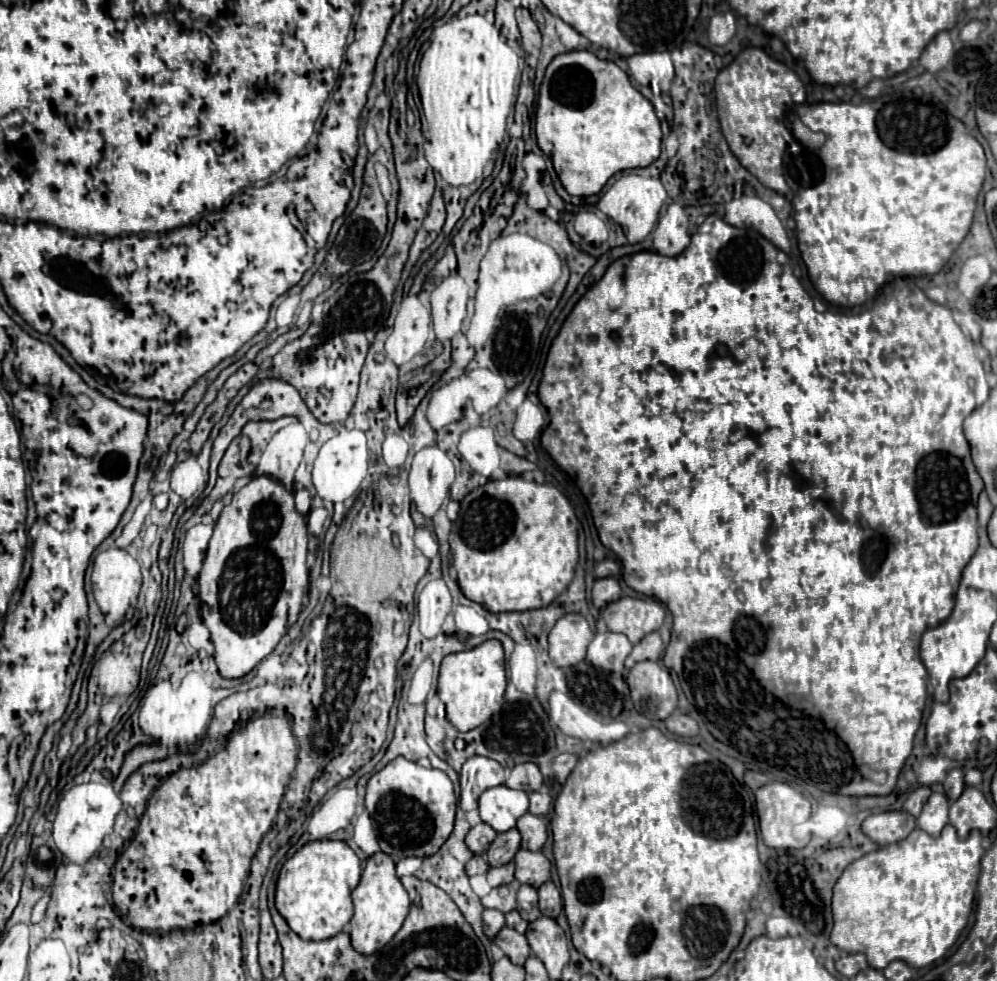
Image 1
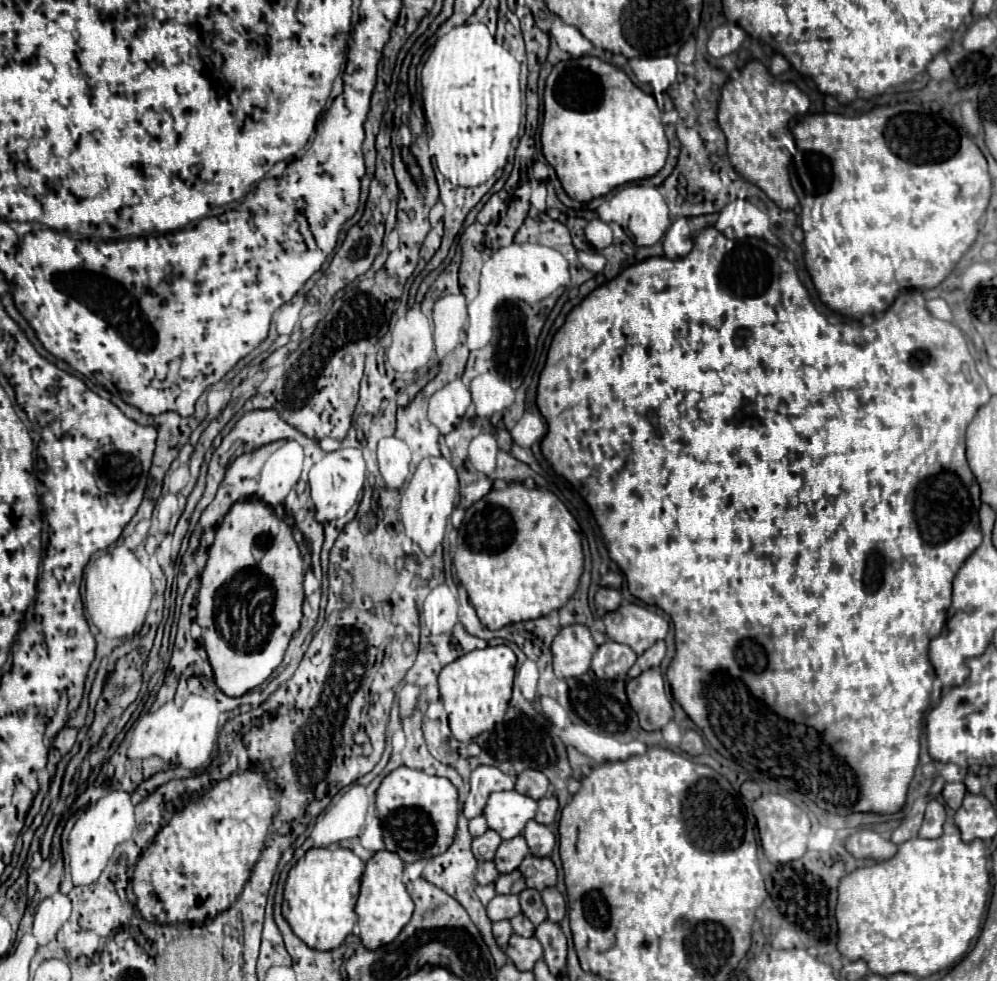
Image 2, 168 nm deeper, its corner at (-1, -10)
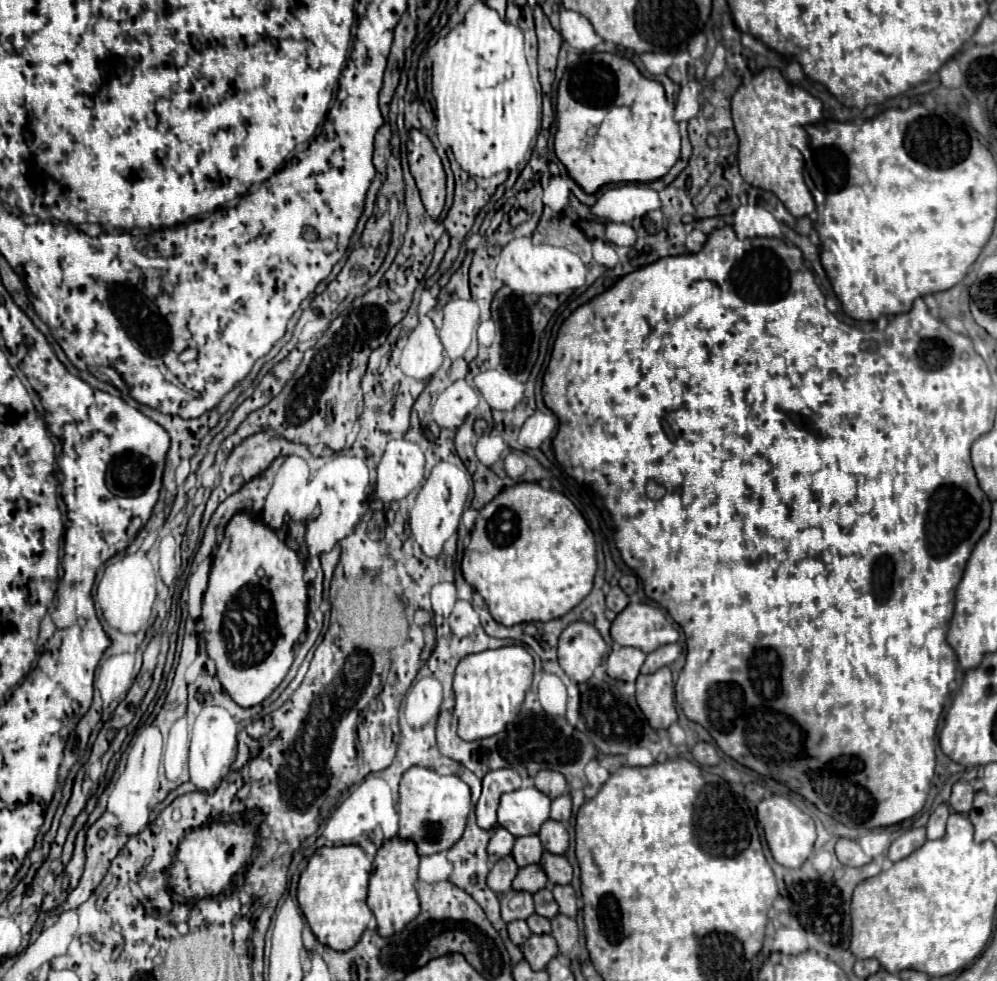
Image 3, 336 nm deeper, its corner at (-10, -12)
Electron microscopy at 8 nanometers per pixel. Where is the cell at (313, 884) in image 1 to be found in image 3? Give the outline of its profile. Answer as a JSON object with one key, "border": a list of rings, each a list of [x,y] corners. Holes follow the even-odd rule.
{"border":[[[358,845],[320,847],[312,855],[308,867],[300,875],[298,903],[320,943],[336,951],[348,951],[360,941],[372,919],[372,911],[366,905],[370,871],[372,861]]]}

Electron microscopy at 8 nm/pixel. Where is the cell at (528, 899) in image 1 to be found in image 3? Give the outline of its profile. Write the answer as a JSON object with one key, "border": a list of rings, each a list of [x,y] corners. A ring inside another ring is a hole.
{"border":[[[548,887],[534,893],[534,907],[536,907],[538,915],[548,917],[548,919],[552,919],[558,913],[558,903],[554,901],[554,895]]]}

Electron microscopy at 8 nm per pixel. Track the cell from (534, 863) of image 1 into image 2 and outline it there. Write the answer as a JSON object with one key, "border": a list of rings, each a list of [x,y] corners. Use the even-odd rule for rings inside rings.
{"border":[[[527,855],[521,861],[519,871],[523,873],[527,887],[537,889],[537,891],[543,891],[547,887],[553,887],[557,883],[557,869],[555,869],[555,865],[551,863],[549,857]]]}

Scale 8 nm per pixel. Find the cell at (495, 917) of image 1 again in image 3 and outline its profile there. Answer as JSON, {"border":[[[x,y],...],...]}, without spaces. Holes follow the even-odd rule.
{"border":[[[512,921],[512,923],[508,923],[508,933],[510,933],[512,943],[516,943],[516,945],[522,945],[532,935],[532,931],[526,925],[526,921]]]}

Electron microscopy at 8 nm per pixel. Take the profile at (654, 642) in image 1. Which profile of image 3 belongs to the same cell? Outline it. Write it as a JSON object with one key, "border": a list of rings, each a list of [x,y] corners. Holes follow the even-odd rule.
{"border":[[[670,643],[670,645],[662,645],[656,651],[648,653],[644,665],[642,665],[642,673],[654,673],[664,665],[672,665],[682,653],[682,647],[678,643]]]}

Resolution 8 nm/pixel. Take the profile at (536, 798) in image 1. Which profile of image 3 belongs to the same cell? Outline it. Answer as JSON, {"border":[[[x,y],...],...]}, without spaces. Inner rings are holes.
{"border":[[[564,793],[564,795],[560,795],[560,797],[556,797],[556,799],[552,801],[552,813],[550,813],[550,817],[552,817],[554,821],[568,823],[570,815],[572,815],[572,799],[570,799],[568,793]]]}

